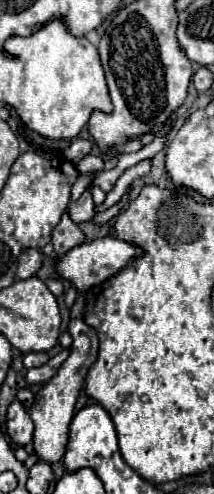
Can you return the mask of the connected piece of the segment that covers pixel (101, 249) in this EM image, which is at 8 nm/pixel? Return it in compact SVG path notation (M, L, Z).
M106 236L106 238L98 238L92 242L84 242L76 248L72 248L66 256L60 258L60 264L56 266L58 274L64 276L66 280L70 280L78 290L90 290L96 284L106 282L108 278L112 278L118 270L130 266L134 262L134 258L142 258L144 250L138 244L120 240L116 236Z

